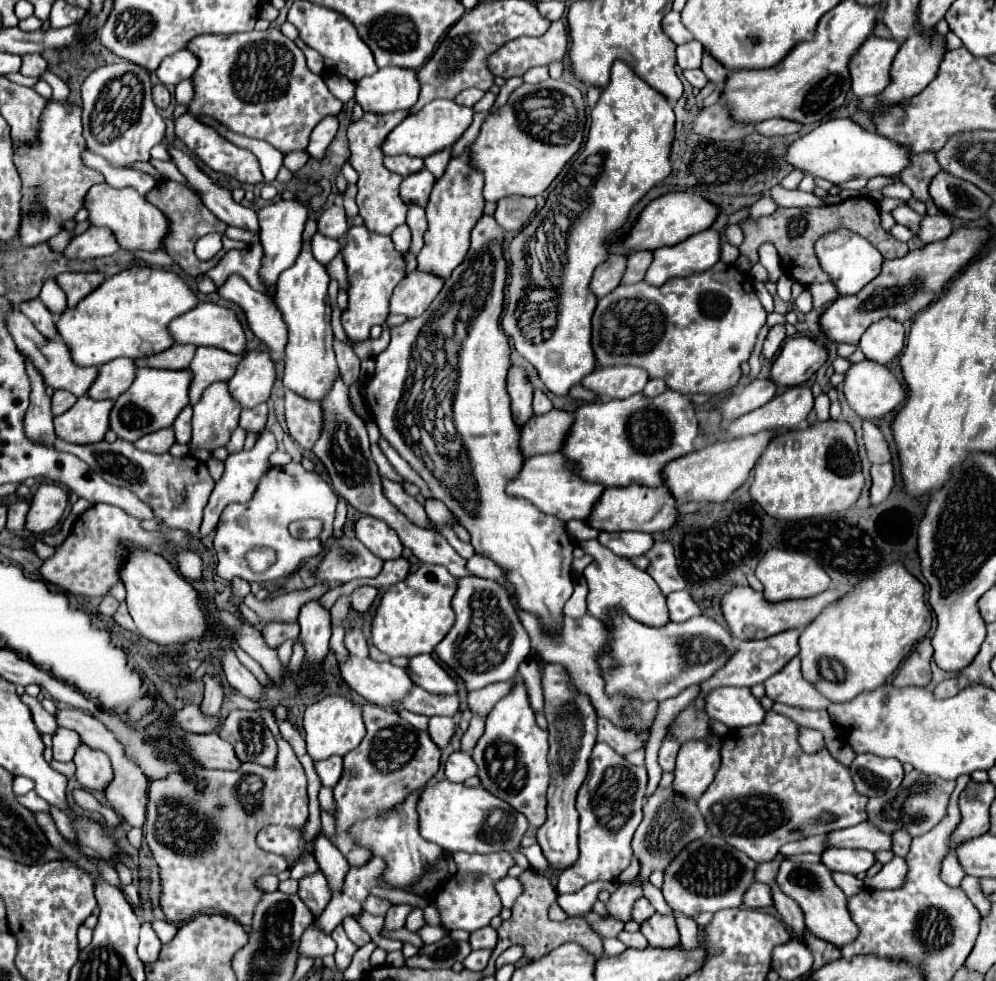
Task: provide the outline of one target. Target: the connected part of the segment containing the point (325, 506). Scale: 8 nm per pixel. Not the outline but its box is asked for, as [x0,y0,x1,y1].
[214,462,338,582]

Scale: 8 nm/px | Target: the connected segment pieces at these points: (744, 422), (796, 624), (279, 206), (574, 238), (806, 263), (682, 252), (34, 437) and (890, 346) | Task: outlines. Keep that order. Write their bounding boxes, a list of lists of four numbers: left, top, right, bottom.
[[728,386,814,436],[720,586,840,640],[258,198,308,284],[502,60,674,396],[740,196,908,286],[644,230,720,286],[24,362,54,446],[858,318,904,364]]

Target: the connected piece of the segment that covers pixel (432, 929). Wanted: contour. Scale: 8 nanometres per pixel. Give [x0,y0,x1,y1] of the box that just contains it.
[418,926,446,944]

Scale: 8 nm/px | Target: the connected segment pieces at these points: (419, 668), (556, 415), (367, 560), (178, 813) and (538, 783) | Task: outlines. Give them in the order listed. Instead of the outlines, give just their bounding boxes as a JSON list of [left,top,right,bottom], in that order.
[[408,654,458,696],[520,410,572,458],[312,536,382,582],[146,738,308,926],[472,676,550,828]]

